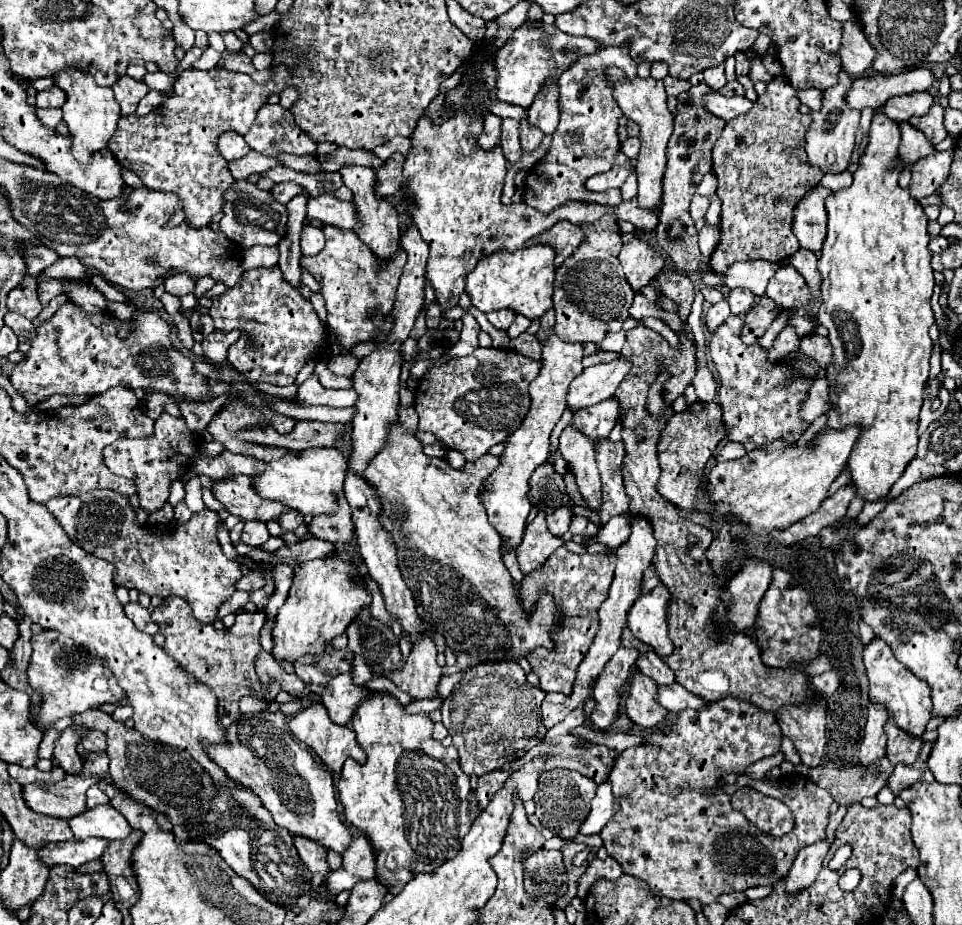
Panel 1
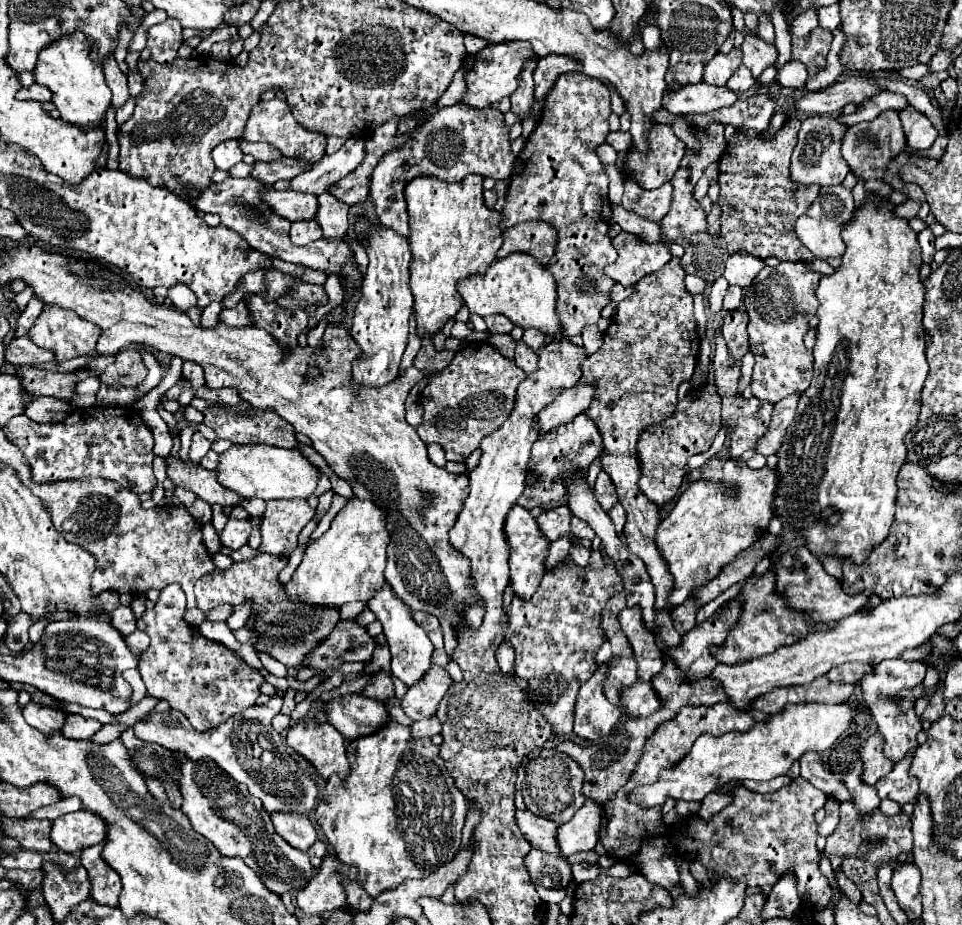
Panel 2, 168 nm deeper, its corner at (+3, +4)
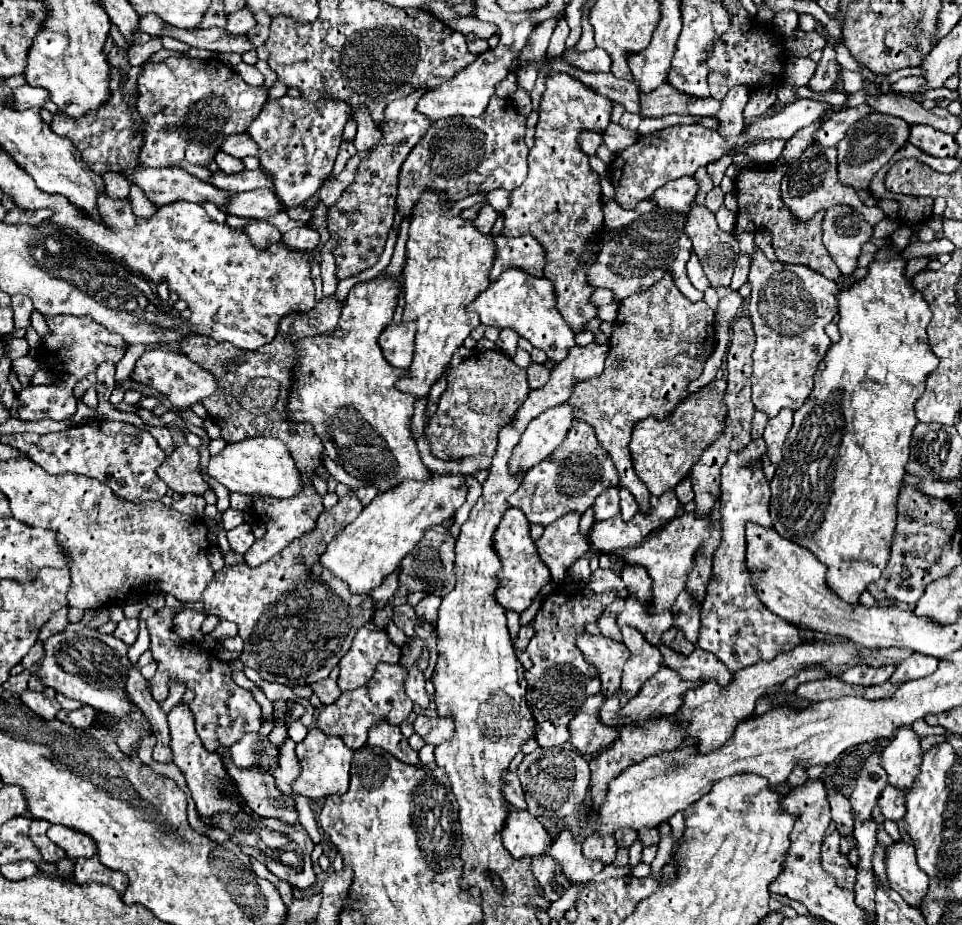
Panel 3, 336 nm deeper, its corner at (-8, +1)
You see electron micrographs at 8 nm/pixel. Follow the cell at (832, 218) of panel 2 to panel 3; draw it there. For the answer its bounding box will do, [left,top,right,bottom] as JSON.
[822,206,872,274]

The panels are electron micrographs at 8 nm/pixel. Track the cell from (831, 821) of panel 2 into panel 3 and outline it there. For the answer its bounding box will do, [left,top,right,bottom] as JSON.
[822,830,856,890]

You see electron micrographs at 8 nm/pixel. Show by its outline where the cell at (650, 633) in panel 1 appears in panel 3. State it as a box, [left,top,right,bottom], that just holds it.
[622,626,662,704]

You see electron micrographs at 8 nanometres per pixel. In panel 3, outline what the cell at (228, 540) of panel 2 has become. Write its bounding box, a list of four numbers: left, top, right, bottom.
[226,522,256,554]

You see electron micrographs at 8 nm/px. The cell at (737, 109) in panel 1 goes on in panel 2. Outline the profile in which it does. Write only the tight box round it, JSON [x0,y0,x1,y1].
[663,83,737,115]

